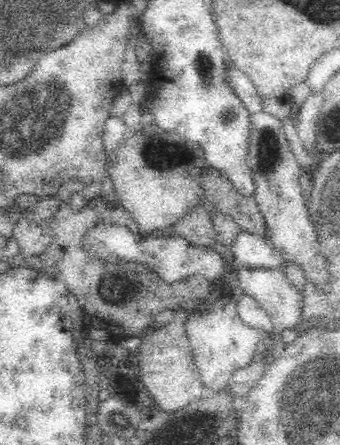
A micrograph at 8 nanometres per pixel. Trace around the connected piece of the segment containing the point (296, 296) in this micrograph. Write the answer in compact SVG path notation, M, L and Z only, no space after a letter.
M243 265L237 270L237 277L242 290L253 296L257 303L268 313L275 332L279 335L284 330L296 328L302 320L305 320L305 296L302 288L291 284L282 269L251 269Z

